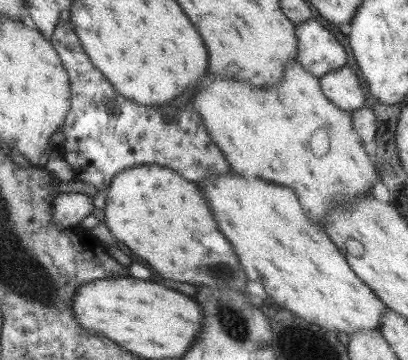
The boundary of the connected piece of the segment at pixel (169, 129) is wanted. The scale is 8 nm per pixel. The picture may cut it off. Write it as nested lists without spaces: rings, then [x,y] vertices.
[[[58,19],[53,29],[54,32],[49,42],[56,50],[63,69],[67,73],[67,79],[69,79],[69,111],[63,118],[63,124],[59,126],[59,131],[64,135],[64,141],[57,147],[65,162],[71,167],[74,180],[87,182],[105,194],[113,175],[134,165],[163,166],[175,170],[179,176],[183,176],[195,184],[203,182],[207,176],[213,176],[213,174],[223,176],[229,172],[230,166],[223,158],[223,153],[219,152],[219,147],[215,146],[209,137],[209,133],[201,123],[201,117],[197,115],[192,104],[186,103],[185,106],[177,108],[169,120],[163,120],[158,109],[160,106],[142,106],[115,92],[107,79],[87,58],[69,22],[66,23]]]

